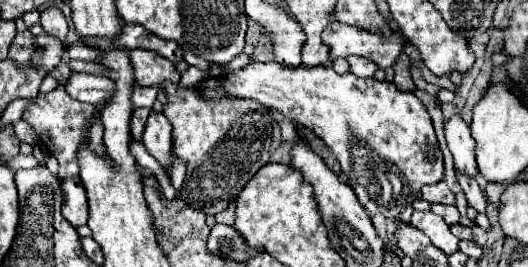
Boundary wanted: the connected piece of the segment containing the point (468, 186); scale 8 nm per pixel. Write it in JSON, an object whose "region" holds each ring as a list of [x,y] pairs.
{"region":[[[456,172],[456,178],[458,178],[458,184],[462,186],[462,190],[466,194],[468,204],[474,206],[478,212],[486,212],[486,198],[478,186],[476,176],[464,176],[462,172]]]}

